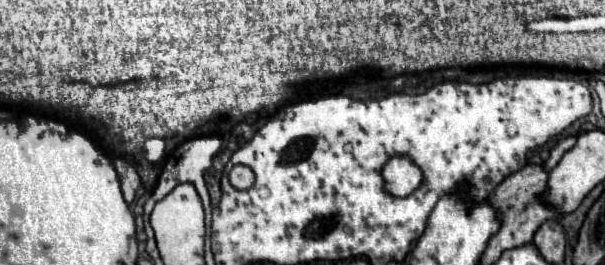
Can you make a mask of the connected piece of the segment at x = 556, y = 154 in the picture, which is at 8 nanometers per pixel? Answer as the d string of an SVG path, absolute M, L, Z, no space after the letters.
M567 136L566 138L558 141L556 146L552 149L549 158L543 162L546 170L551 171L561 160L566 151L572 148L576 142L577 137Z

